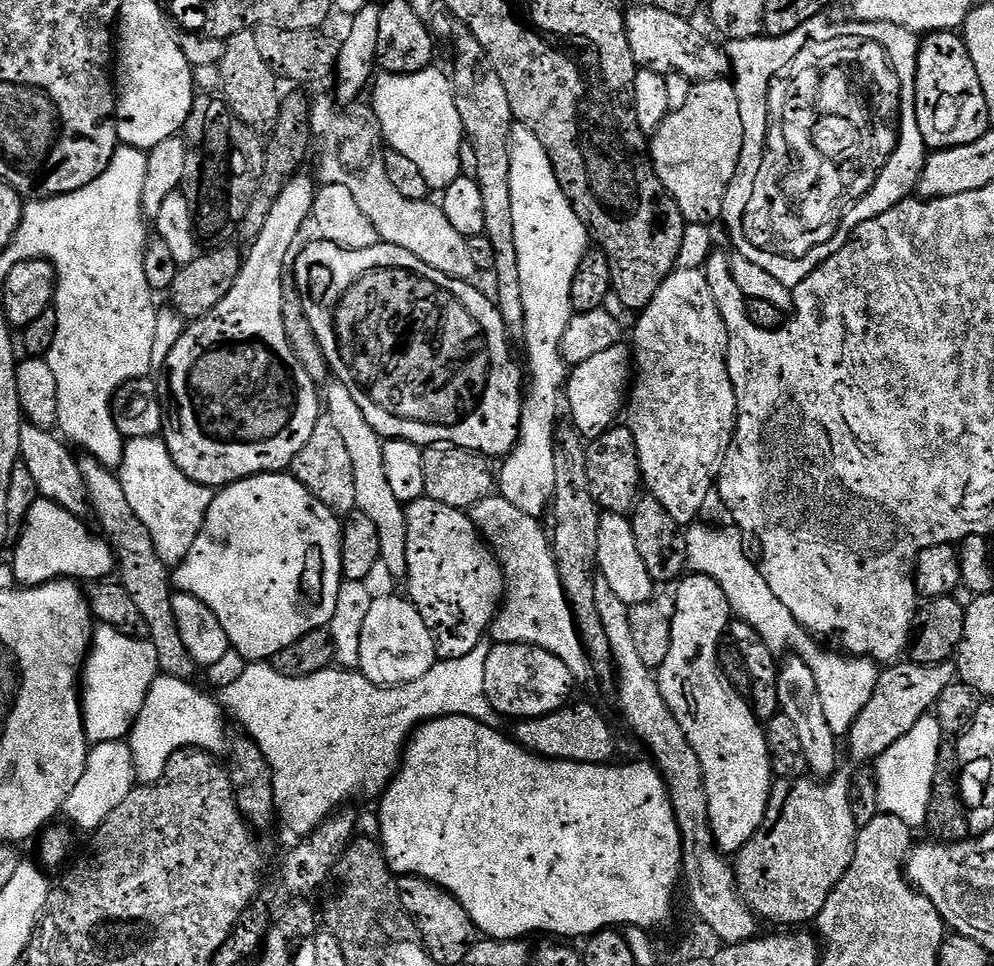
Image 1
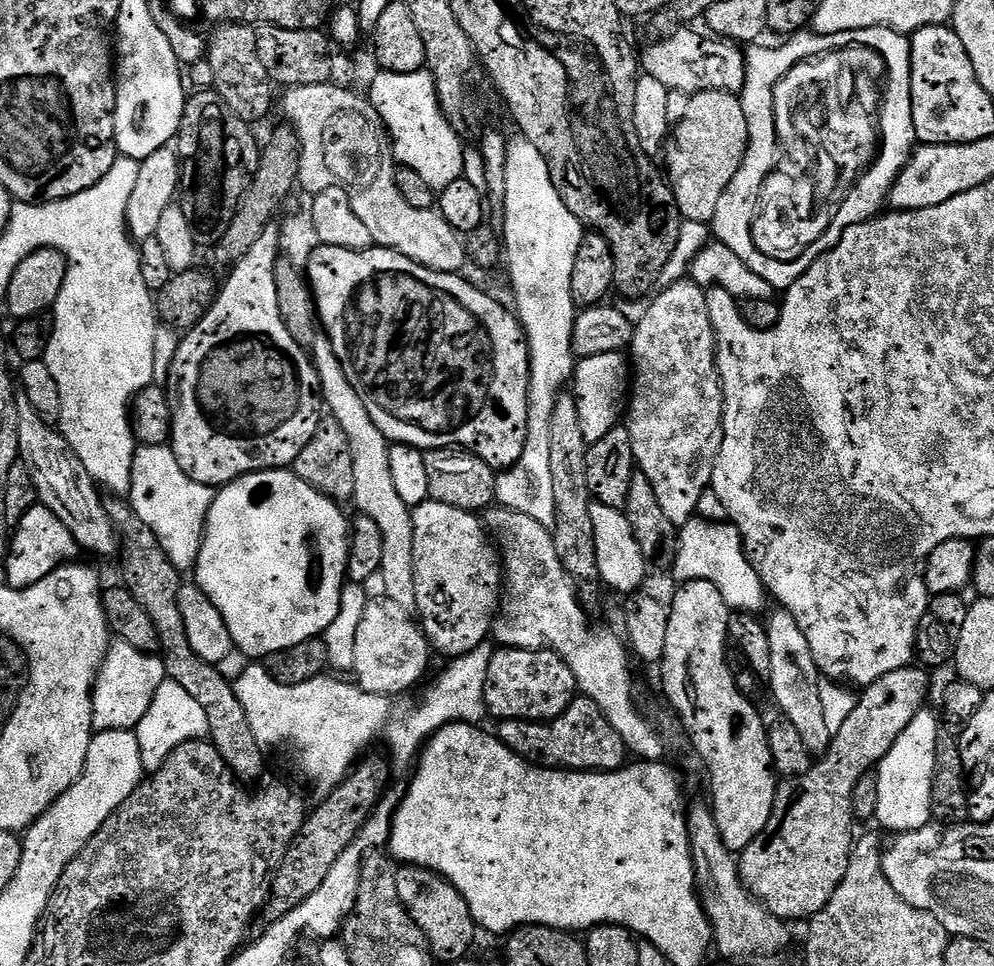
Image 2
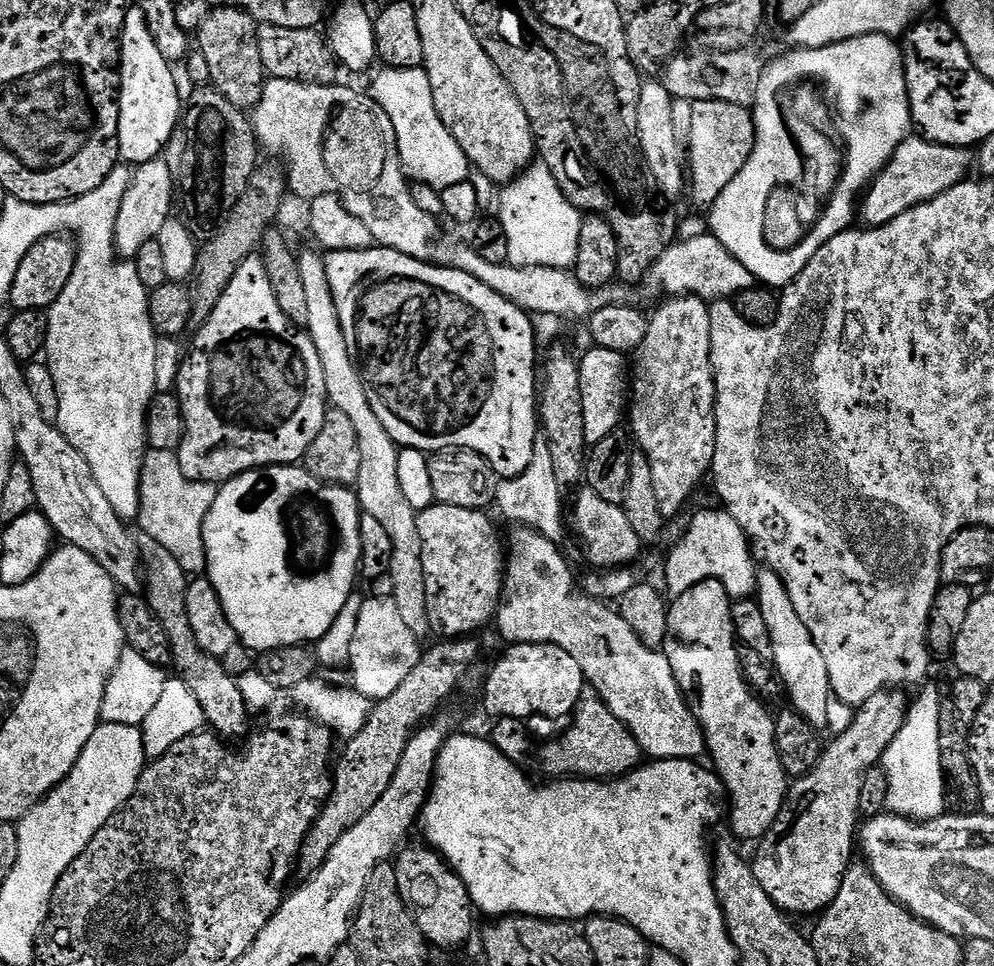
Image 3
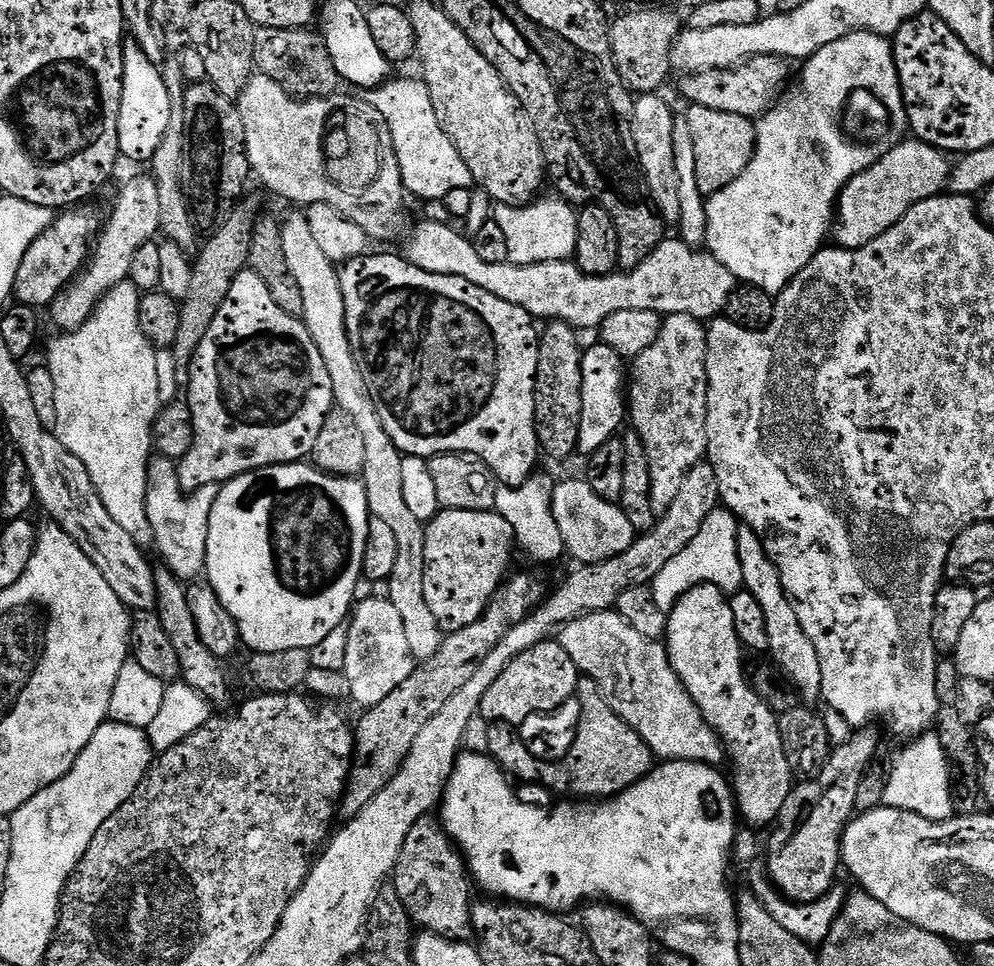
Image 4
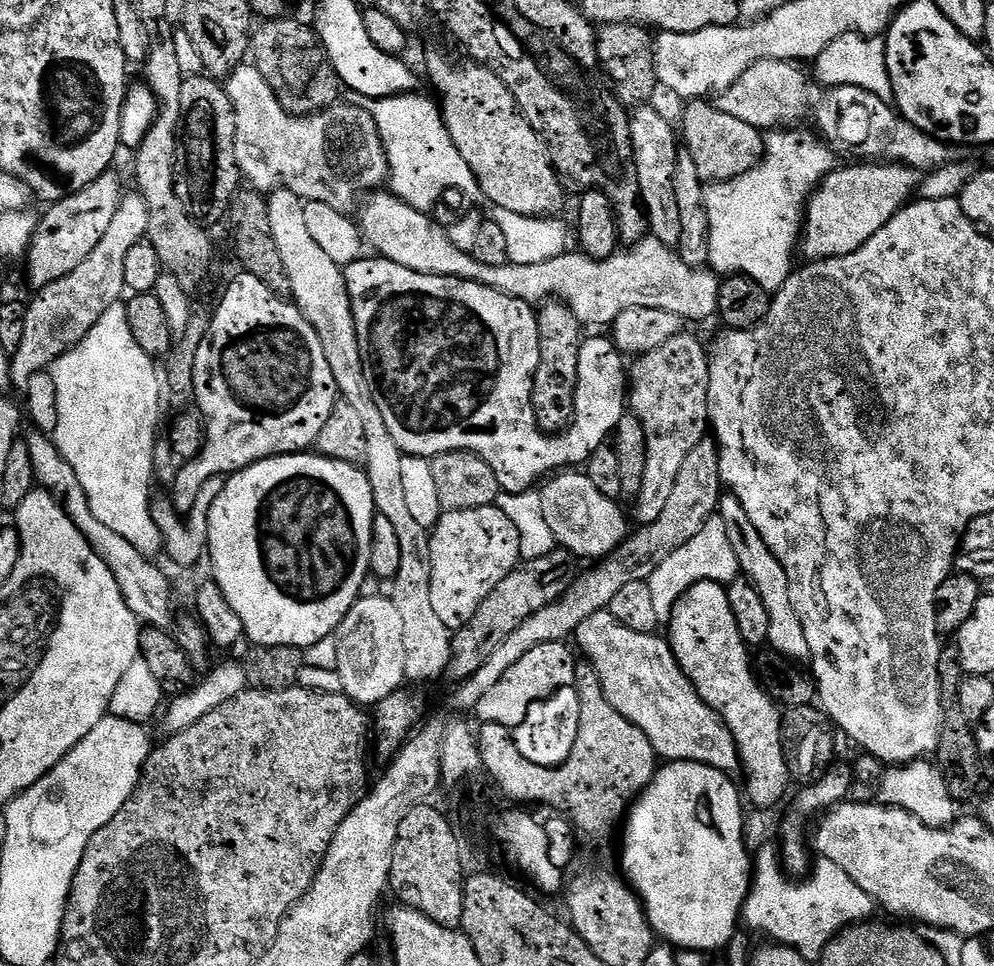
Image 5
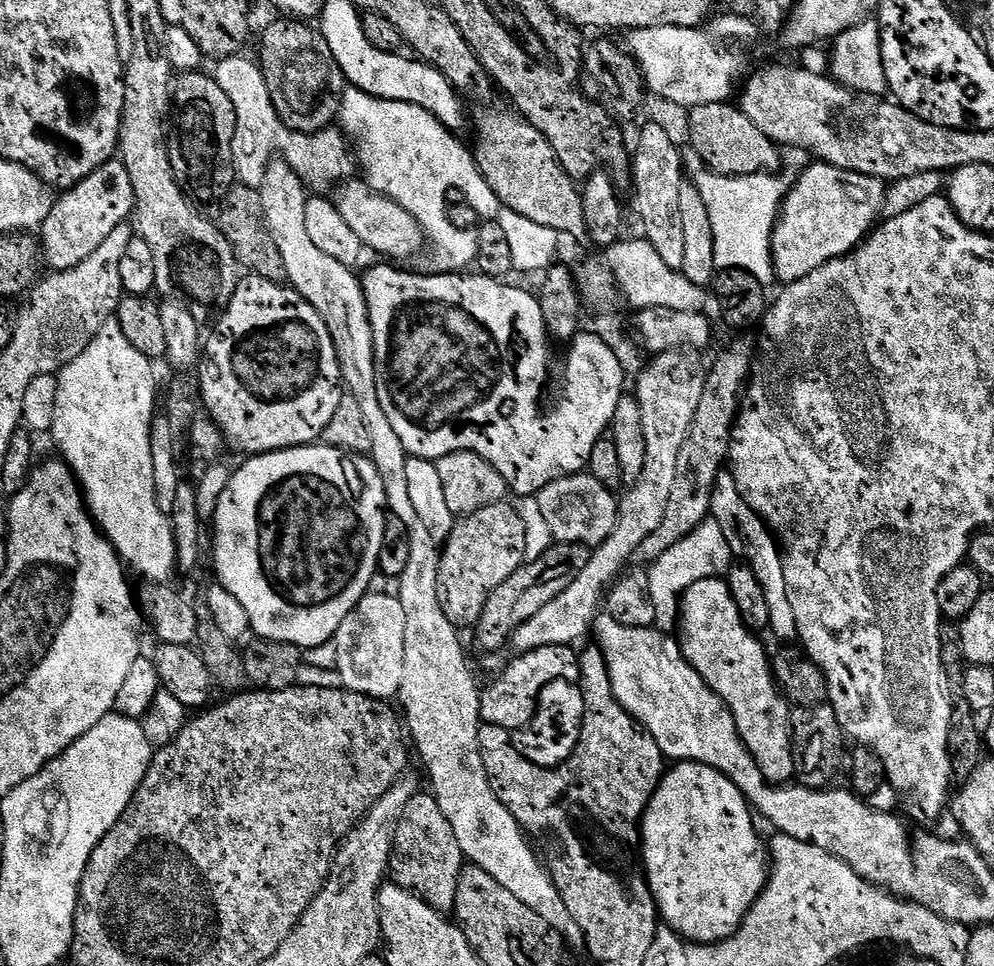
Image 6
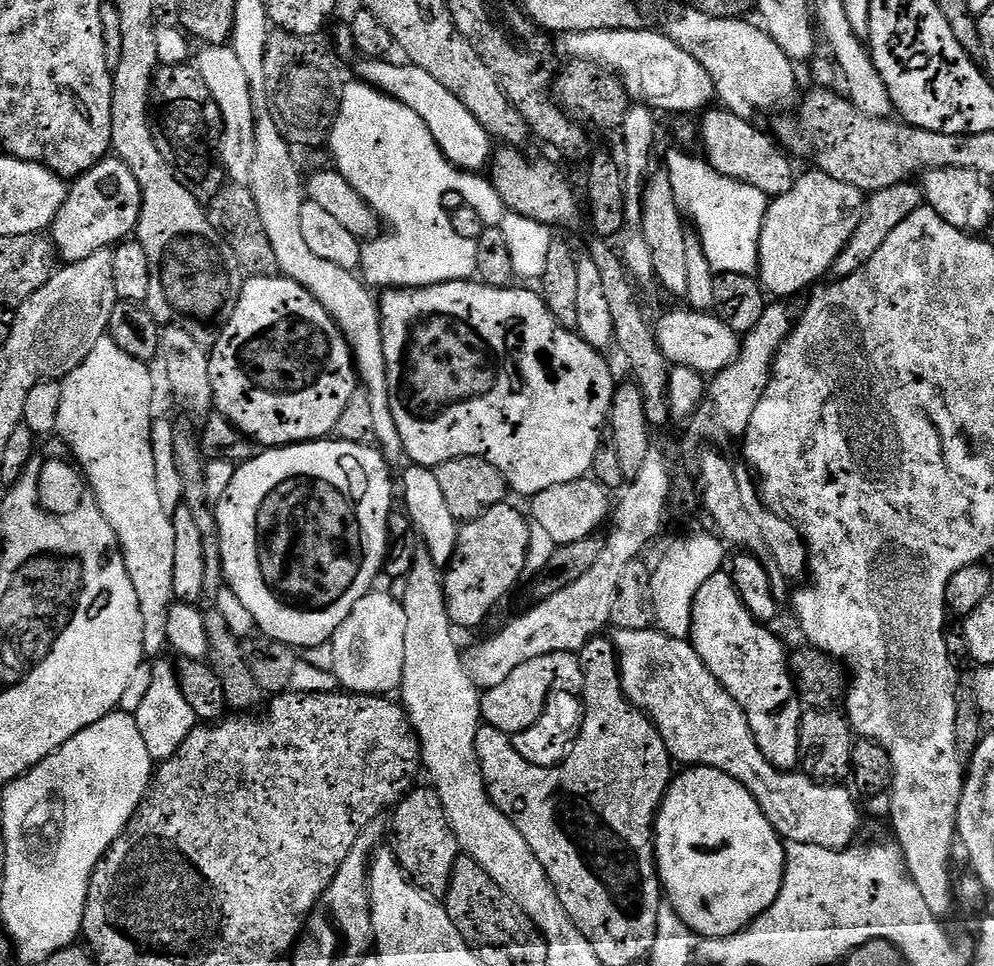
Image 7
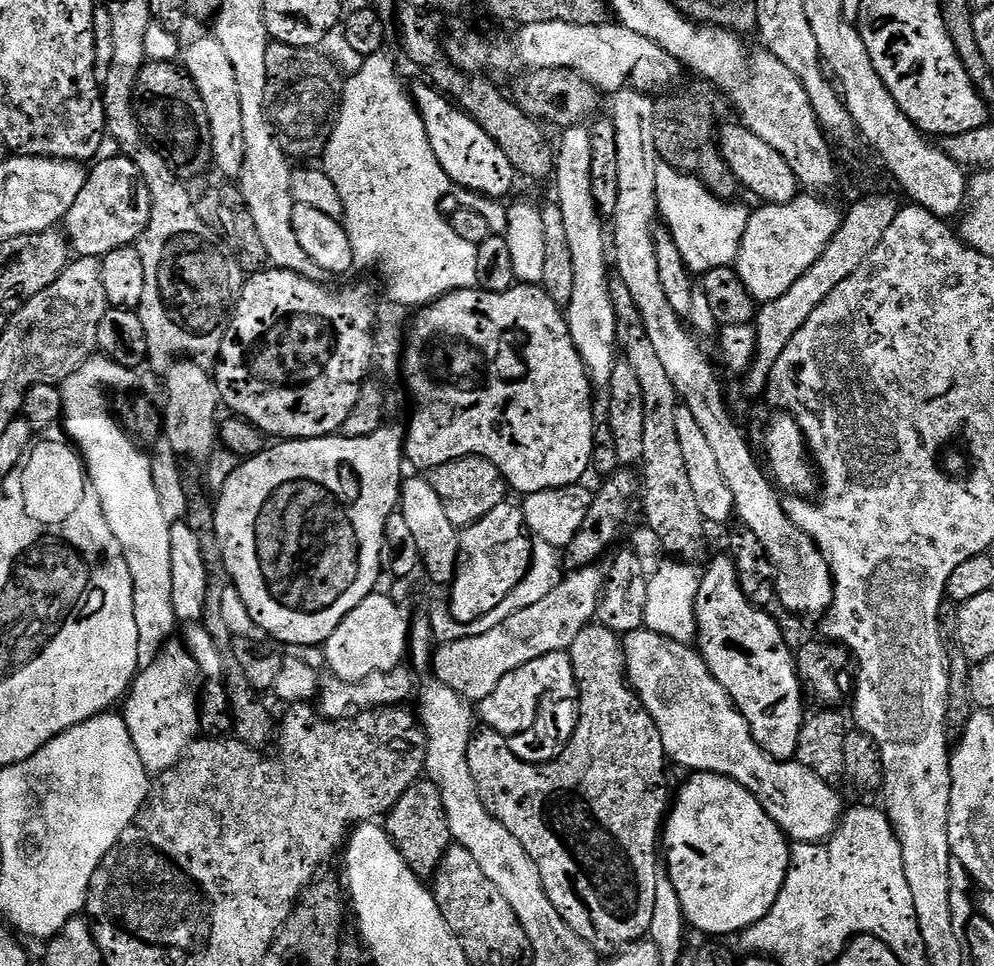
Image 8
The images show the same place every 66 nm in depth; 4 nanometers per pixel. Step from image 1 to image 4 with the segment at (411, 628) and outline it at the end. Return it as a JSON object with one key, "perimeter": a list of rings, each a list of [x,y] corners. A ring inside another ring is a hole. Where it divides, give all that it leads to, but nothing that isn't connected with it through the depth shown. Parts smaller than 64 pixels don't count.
{"perimeter":[[[369,595],[353,607],[347,621],[349,638],[346,640],[346,660],[343,673],[350,682],[350,697],[361,704],[361,709],[372,708],[386,698],[416,669],[418,663],[406,639],[406,629],[394,602],[379,600]]]}

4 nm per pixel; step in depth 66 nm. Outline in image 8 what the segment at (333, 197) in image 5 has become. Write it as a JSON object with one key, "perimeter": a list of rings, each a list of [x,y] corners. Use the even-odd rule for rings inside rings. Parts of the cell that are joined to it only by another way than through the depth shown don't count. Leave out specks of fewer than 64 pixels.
{"perimeter":[[[211,35],[196,40],[185,47],[182,52],[182,67],[198,86],[202,102],[206,102],[206,114],[210,118],[210,134],[212,135],[212,158],[215,171],[224,176],[239,177],[240,167],[244,165],[244,131],[242,130],[242,106],[238,102],[238,82],[234,78],[234,66],[230,66],[230,58],[226,58],[226,50]]]}

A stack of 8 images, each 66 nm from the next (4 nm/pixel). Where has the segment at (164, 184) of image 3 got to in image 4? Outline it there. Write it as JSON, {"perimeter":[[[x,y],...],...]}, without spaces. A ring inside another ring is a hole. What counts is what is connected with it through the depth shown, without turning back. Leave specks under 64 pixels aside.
{"perimeter":[[[151,175],[136,176],[128,180],[120,188],[116,196],[116,205],[112,208],[112,217],[108,225],[103,225],[94,251],[86,267],[80,275],[58,294],[58,298],[50,305],[52,320],[60,330],[71,330],[85,324],[92,311],[95,310],[103,296],[111,288],[128,280],[130,265],[134,253],[146,242],[156,240],[160,232],[160,207],[158,206],[158,186]]]}

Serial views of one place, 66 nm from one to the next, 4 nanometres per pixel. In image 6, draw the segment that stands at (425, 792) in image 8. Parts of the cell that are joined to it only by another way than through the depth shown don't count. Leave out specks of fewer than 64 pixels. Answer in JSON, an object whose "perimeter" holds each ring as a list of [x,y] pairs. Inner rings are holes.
{"perimeter":[[[412,796],[396,824],[396,833],[392,839],[392,857],[388,859],[391,883],[414,893],[434,911],[448,914],[455,909],[458,878],[465,866],[464,852],[458,846],[454,830],[450,830],[450,822],[446,822],[446,814],[442,814],[435,796]]]}

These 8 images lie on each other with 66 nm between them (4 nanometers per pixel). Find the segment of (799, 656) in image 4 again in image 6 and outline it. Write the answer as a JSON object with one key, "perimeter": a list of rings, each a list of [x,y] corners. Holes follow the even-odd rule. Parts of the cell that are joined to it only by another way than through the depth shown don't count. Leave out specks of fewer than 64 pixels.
{"perimeter":[[[721,471],[714,486],[712,495],[712,510],[710,518],[718,522],[722,535],[730,546],[733,557],[743,567],[749,568],[762,585],[762,594],[766,594],[766,606],[770,606],[770,622],[768,628],[780,642],[792,642],[798,637],[798,622],[794,622],[794,609],[790,607],[790,594],[786,594],[786,574],[784,573],[784,558],[777,537],[773,535],[764,520],[742,498],[736,485],[736,479],[731,471]]]}

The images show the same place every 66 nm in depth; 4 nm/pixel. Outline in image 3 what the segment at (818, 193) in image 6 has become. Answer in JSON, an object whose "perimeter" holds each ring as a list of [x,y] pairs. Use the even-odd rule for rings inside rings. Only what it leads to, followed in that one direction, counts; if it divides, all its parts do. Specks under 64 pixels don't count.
{"perimeter":[[[909,138],[898,146],[885,168],[880,169],[876,179],[868,185],[862,196],[858,212],[863,223],[869,228],[877,228],[886,222],[894,222],[898,214],[906,214],[919,204],[930,202],[946,190],[965,183],[968,171],[974,168],[974,156],[969,149],[951,148],[945,144],[935,144],[923,138]]]}

